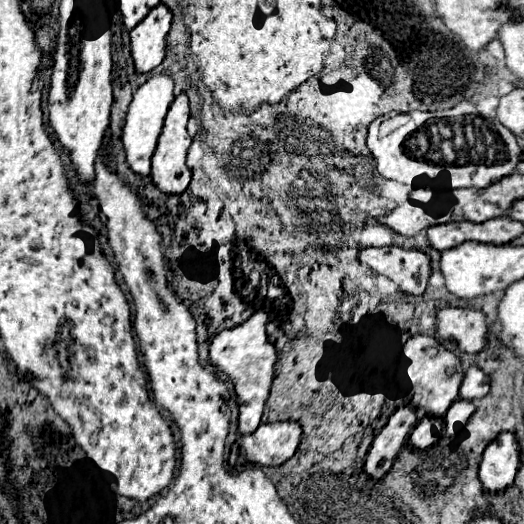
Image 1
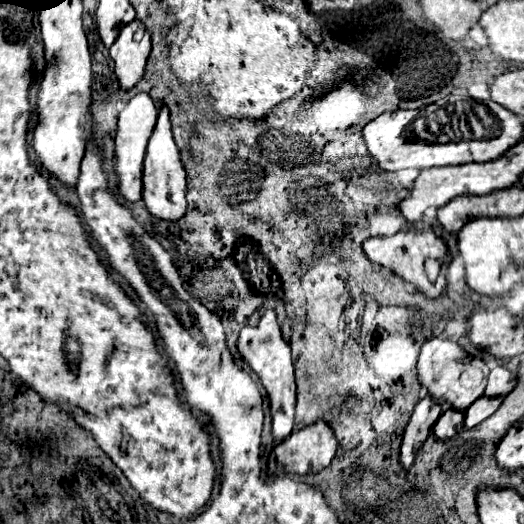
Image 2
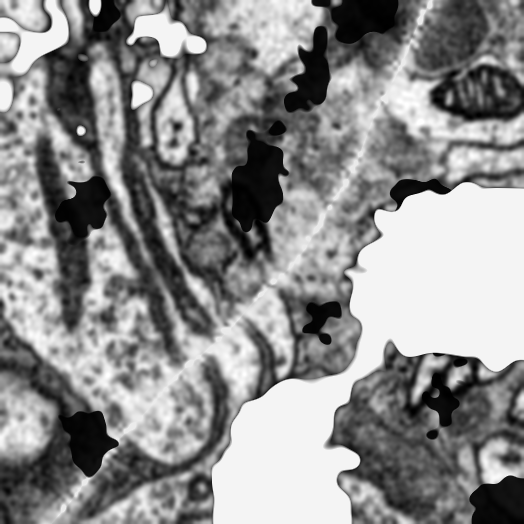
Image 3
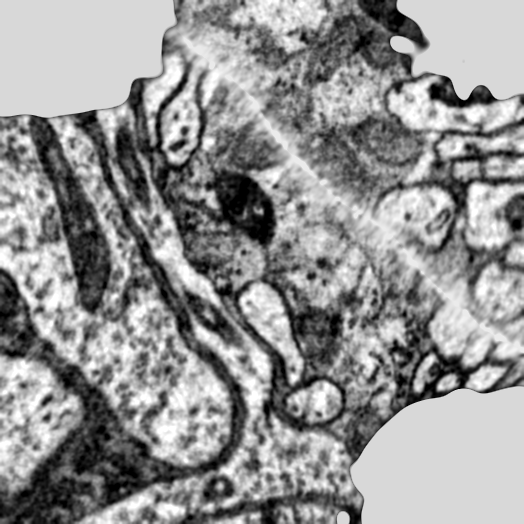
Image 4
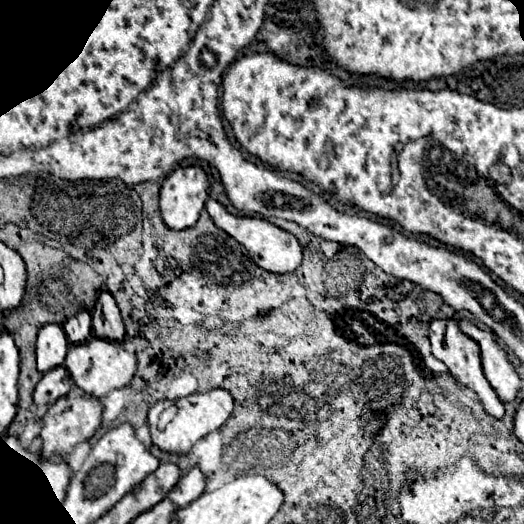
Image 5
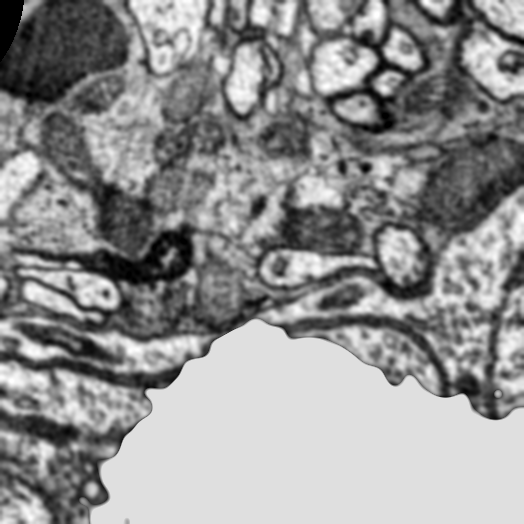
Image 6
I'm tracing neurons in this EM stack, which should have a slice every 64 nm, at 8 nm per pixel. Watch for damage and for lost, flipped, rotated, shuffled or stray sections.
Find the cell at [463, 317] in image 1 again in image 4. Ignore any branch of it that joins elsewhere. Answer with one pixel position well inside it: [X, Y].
[506, 296]

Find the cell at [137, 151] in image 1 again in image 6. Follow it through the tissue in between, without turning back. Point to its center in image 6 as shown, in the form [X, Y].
[38, 293]

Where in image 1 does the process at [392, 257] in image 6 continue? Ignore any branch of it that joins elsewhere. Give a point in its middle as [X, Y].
[272, 445]

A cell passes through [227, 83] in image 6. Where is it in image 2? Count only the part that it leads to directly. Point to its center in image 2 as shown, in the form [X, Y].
[406, 256]

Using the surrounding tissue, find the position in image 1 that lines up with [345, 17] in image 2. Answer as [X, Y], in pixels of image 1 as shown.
[367, 1]

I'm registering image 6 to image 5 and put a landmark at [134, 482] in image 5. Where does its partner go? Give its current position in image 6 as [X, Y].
[255, 2]

